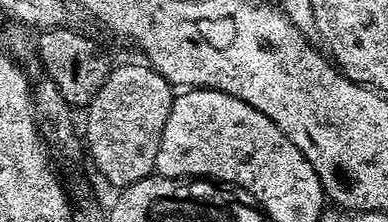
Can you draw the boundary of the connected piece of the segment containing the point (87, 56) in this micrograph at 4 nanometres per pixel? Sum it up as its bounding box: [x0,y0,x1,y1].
[36,26,112,106]

